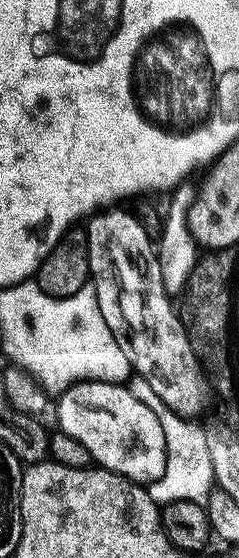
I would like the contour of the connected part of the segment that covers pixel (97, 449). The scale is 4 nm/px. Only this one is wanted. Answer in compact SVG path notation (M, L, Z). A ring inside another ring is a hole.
M98 380L77 382L58 395L57 402L58 429L73 436L73 440L81 440L102 469L140 484L156 482L165 472L167 449L161 420L153 408L145 408L145 404L141 404L126 385Z

